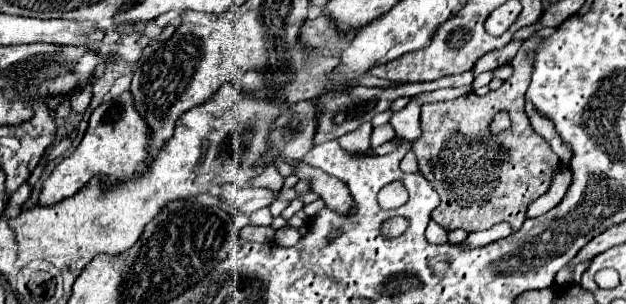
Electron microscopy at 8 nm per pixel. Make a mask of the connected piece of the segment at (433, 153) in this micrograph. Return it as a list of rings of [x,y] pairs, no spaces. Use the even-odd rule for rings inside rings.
[[[533,36],[523,42],[516,56],[512,59],[513,74],[496,92],[488,92],[486,96],[476,96],[476,94],[464,94],[458,96],[456,100],[446,100],[446,102],[430,102],[422,106],[422,136],[412,142],[412,152],[418,158],[418,170],[420,174],[430,182],[430,186],[438,192],[440,204],[432,212],[434,222],[438,222],[444,230],[466,230],[466,232],[476,232],[476,230],[488,230],[498,222],[508,222],[510,228],[516,232],[524,218],[528,204],[534,202],[538,196],[542,196],[552,180],[554,170],[558,168],[560,160],[552,152],[552,148],[532,130],[530,120],[524,112],[524,92],[526,86],[530,84],[530,74],[534,63],[534,52],[541,44],[542,38]],[[498,110],[508,110],[512,118],[512,126],[500,134],[492,136],[488,132],[488,122]]]

